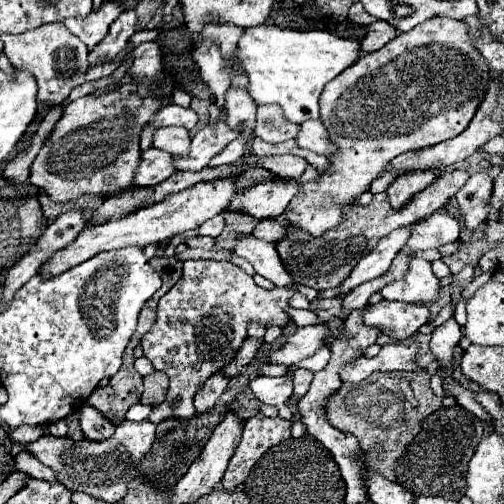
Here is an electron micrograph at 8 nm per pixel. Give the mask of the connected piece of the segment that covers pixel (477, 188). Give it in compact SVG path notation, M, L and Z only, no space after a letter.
M486 172L472 174L468 182L462 186L462 190L456 194L458 210L464 218L464 226L468 232L474 232L478 226L486 222L488 216L488 202L492 198L492 180L486 176Z

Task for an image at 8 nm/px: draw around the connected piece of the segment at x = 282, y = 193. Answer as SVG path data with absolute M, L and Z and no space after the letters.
M272 178L268 182L256 184L246 192L238 192L230 206L236 206L236 210L242 210L254 218L276 218L286 210L298 192L300 186L296 180Z

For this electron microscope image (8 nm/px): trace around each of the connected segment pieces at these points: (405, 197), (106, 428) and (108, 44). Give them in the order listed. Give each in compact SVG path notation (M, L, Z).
M422 170L418 174L406 174L406 178L398 178L398 182L392 182L386 190L390 206L396 210L404 208L418 192L428 188L434 182L434 178L436 178L434 170L430 170L430 172Z
M84 404L80 408L80 426L88 440L104 440L114 434L112 424L90 404Z
M126 10L122 12L110 26L106 38L94 46L94 50L90 50L88 54L88 62L90 66L100 66L106 62L112 62L128 44L128 38L134 34L136 26L136 12L134 10Z

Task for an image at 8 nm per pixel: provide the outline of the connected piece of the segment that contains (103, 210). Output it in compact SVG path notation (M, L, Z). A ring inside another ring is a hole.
M142 188L142 190L130 190L126 194L118 194L118 196L110 196L104 200L104 204L94 210L94 222L90 222L92 226L110 222L110 220L120 220L130 216L132 212L140 210L142 204L146 204L152 198L154 190L152 188Z

